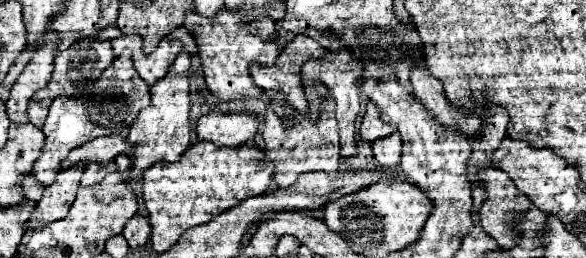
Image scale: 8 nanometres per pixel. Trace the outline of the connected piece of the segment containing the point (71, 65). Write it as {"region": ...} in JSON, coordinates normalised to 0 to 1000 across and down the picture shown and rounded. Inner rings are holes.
{"region":[[[148,140],[135,163],[128,163],[121,186],[101,202],[94,217],[94,264],[90,264],[90,295],[87,295],[87,318],[67,349],[67,364],[60,364],[49,395],[49,473],[60,481],[63,496],[73,488],[73,465],[80,457],[80,419],[87,403],[87,388],[104,364],[104,357],[114,357],[114,364],[131,364],[131,357],[145,357],[166,302],[169,287],[189,256],[189,240],[196,233],[196,209],[189,194],[189,163],[183,155],[169,155],[166,140]]]}

